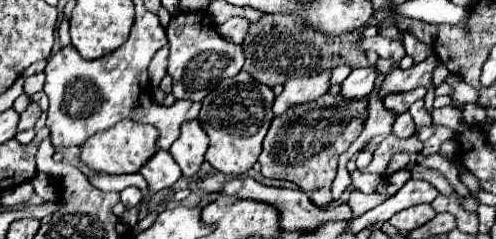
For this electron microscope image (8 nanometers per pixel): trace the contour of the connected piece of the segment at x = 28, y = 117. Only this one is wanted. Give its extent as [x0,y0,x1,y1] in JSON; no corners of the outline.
[17,102,41,132]

